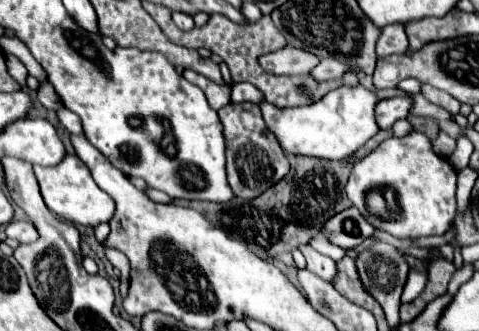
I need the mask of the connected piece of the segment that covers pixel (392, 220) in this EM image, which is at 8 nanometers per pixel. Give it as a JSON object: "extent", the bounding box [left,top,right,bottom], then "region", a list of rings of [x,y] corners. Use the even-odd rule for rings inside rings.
{"extent":[345,132,457,238],"region":[[[411,132],[403,138],[387,138],[383,140],[371,154],[359,160],[353,166],[345,192],[353,206],[367,218],[367,222],[377,228],[393,234],[395,238],[419,238],[419,236],[435,236],[445,234],[457,214],[455,206],[455,190],[457,190],[457,172],[447,162],[433,152],[431,140],[421,132]],[[389,186],[395,190],[397,204],[401,210],[387,210],[387,216],[371,214],[367,210],[367,194],[371,188]]]}

